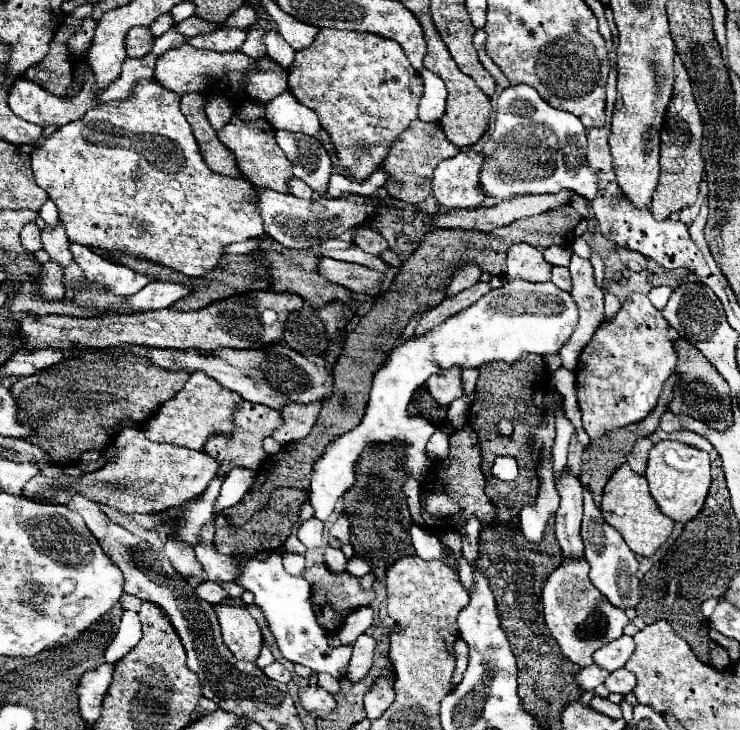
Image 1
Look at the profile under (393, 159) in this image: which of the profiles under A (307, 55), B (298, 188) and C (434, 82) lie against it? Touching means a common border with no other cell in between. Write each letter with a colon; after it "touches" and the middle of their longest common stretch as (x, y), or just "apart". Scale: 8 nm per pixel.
A: touches (394, 141)
B: apart
C: touches (427, 121)

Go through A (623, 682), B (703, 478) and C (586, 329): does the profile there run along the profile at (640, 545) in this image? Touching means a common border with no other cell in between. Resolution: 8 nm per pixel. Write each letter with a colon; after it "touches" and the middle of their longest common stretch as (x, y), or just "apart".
A: apart
B: touches (656, 502)
C: apart

